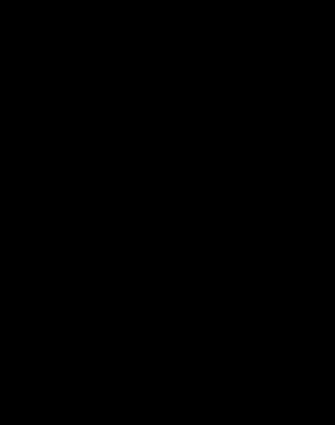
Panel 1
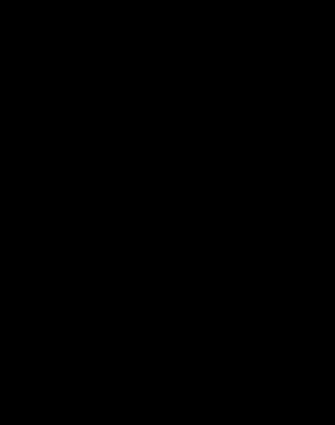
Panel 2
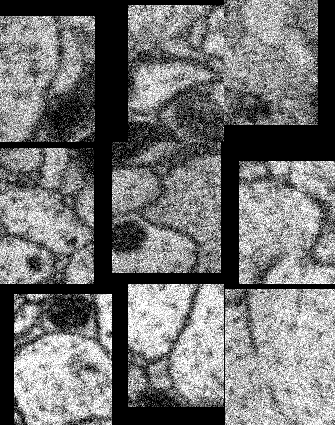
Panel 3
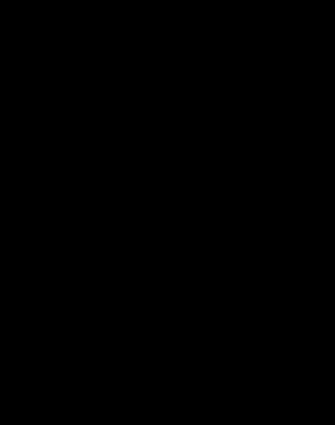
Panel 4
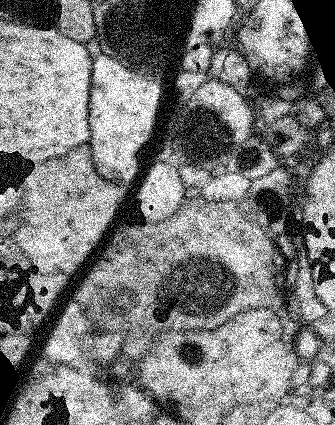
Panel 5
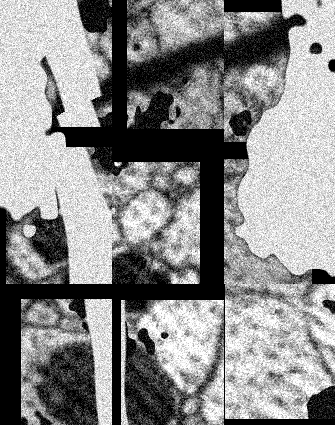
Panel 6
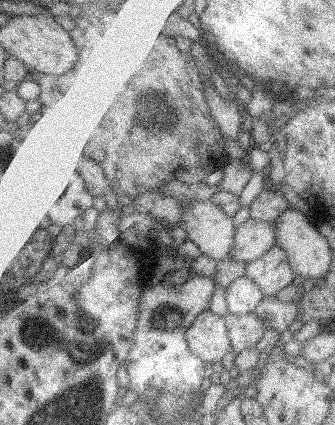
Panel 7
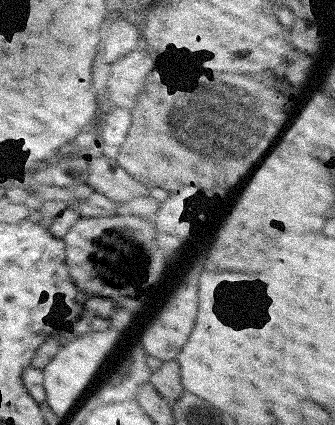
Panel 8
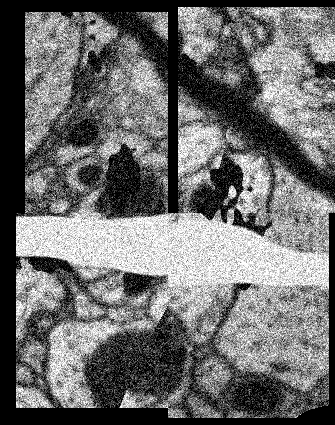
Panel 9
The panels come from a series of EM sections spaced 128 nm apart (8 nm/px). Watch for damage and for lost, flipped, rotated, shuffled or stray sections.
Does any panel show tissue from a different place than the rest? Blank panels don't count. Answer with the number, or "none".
7

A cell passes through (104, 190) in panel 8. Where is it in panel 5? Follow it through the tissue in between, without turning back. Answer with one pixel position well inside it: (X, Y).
(231, 186)

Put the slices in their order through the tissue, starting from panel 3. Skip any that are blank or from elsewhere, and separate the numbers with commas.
3, 8, 9, 5, 6

